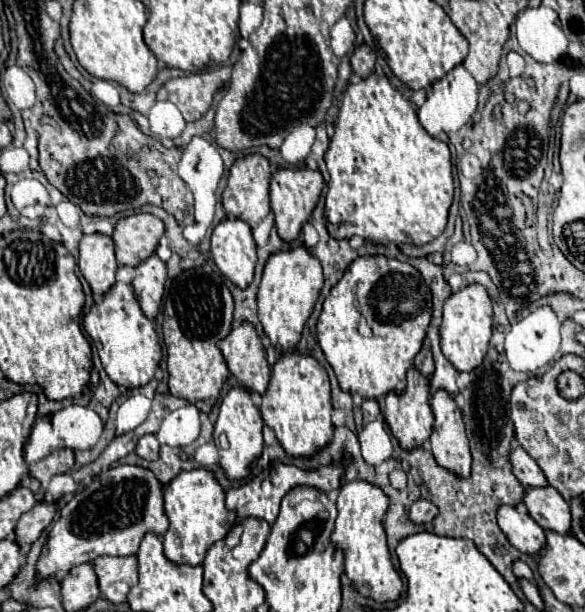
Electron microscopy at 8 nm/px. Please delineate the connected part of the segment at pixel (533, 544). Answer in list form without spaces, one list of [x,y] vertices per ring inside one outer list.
[[[502,505],[496,517],[502,533],[518,551],[528,555],[536,555],[540,551],[546,541],[544,529],[528,513],[520,513],[516,507]]]

